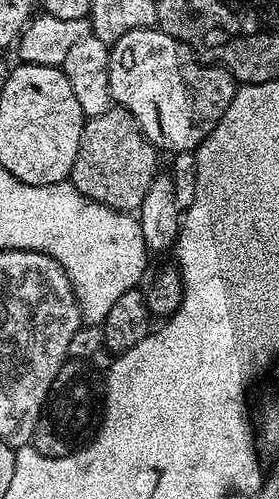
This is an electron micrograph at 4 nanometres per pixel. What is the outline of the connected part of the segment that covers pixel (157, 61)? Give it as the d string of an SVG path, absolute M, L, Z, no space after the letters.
M157 26L132 29L112 44L108 61L108 85L111 100L136 117L136 125L140 125L146 140L162 153L197 152L198 146L213 133L232 105L236 90L236 80L229 71L199 59L187 43L181 43L176 37L159 31Z

